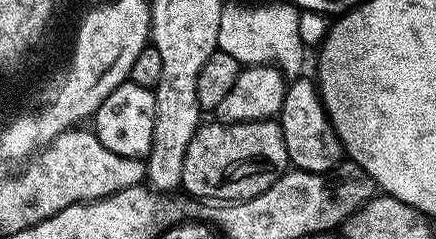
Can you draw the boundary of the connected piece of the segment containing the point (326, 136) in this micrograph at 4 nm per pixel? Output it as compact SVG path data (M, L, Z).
M295 79L290 82L285 91L285 103L281 103L281 111L277 118L283 138L287 160L292 166L310 173L327 173L336 169L344 160L343 144L329 119L319 97L319 87L314 80L303 81Z

